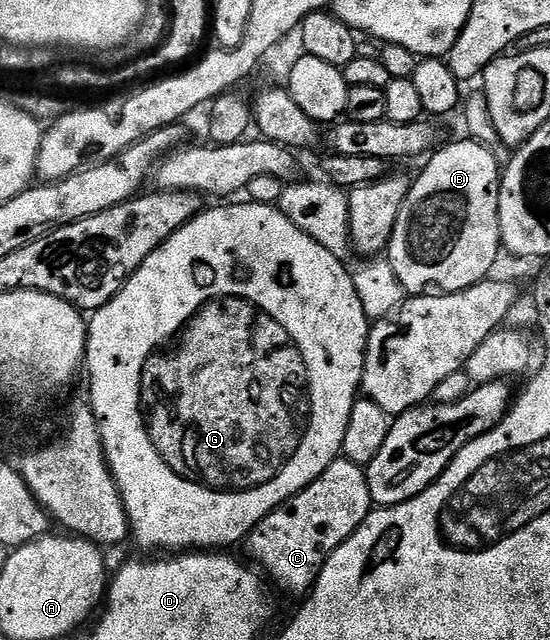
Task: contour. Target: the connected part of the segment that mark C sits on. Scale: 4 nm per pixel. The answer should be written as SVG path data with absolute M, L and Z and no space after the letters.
M339 459L332 462L328 471L324 471L324 475L320 475L311 485L304 487L304 491L300 491L295 497L288 498L279 509L271 511L255 527L248 538L250 553L259 561L257 564L275 586L278 584L286 593L309 594L324 563L358 530L360 523L364 523L373 505L374 500L368 487L365 468L351 461Z

